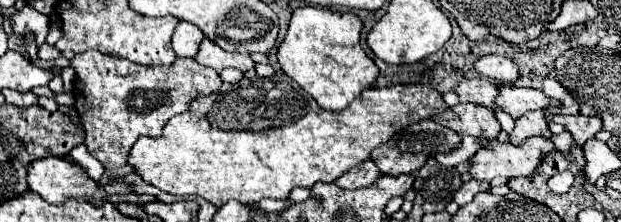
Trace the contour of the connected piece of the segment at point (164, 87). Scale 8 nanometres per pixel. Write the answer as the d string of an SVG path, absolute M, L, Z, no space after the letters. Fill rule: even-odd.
M89 49L77 53L69 65L75 71L73 97L85 127L87 151L105 165L101 187L115 181L115 177L133 173L127 155L139 135L161 135L169 117L187 111L197 95L209 95L221 87L219 73L199 65L195 59L177 57L171 67L145 67Z

